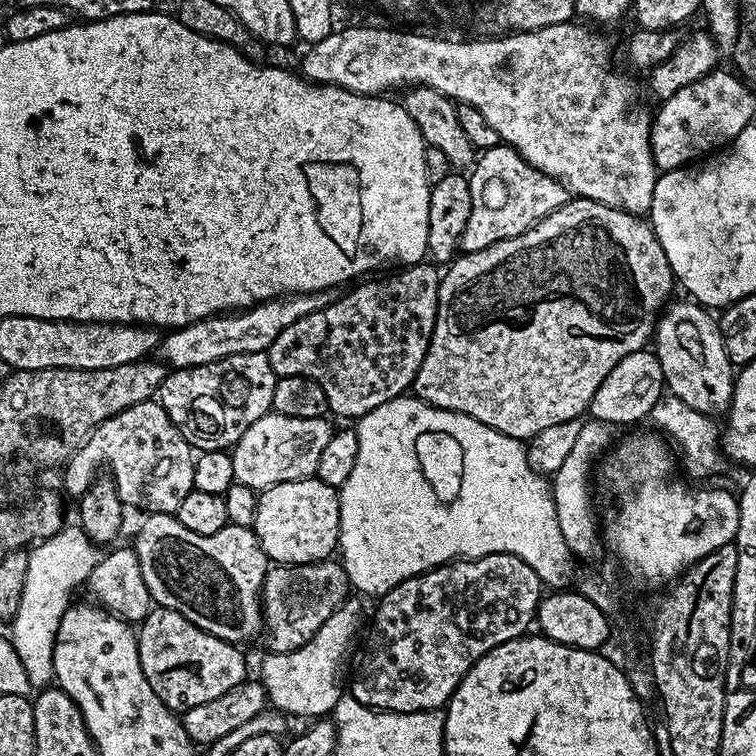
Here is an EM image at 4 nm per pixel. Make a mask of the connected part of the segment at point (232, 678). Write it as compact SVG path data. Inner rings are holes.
M153 607L145 620L139 621L136 645L150 690L162 698L167 708L180 714L188 708L202 706L202 702L222 698L222 694L243 684L249 675L248 664L237 645L194 626L194 622L169 608Z

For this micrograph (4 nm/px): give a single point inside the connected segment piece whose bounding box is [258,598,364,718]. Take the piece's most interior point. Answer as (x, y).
(309, 681)

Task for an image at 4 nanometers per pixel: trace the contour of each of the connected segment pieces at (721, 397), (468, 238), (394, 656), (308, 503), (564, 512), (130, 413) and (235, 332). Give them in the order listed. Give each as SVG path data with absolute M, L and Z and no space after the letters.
M695 302L687 303L673 303L656 321L654 351L658 362L662 366L662 374L664 375L667 391L673 396L682 398L682 402L686 402L686 406L694 406L694 410L699 412L707 412L709 414L717 414L716 412L720 412L720 414L727 413L728 403L732 401L734 366L726 354L726 346L722 342L720 325L709 309Z
M501 143L496 148L486 148L479 153L478 159L470 169L468 176L470 186L470 219L466 221L466 230L462 230L459 251L477 252L494 246L494 242L502 242L530 230L542 218L546 218L563 204L567 204L570 193L560 181L550 178L530 162L526 162L518 153Z
M513 552L490 554L477 560L453 560L450 564L431 568L429 572L423 572L398 582L398 586L391 588L385 596L379 597L377 604L380 605L377 606L376 613L372 616L372 629L368 632L368 645L364 648L364 657L361 658L357 668L355 665L354 675L350 680L350 695L358 702L362 702L362 706L374 708L378 712L434 712L443 709L458 690L462 678L466 678L468 671L485 654L506 642L518 639L533 627L536 619L536 607L540 604L541 595L542 585L538 574L534 570L530 570L530 566L526 566L526 562L522 562L522 558L518 558Z
M315 478L265 488L256 501L254 531L269 561L276 564L313 564L327 560L340 542L339 491Z
M589 419L581 423L578 439L570 449L570 455L566 462L562 462L562 466L558 466L550 480L554 506L558 510L558 526L562 526L562 538L566 538L566 546L576 558L592 556L596 552L598 524L596 528L596 516L592 513L592 488L588 485L588 479L592 476L592 463L596 459L599 461L613 443L612 432L613 429L600 420Z
M155 399L138 402L138 406L130 406L118 414L106 418L106 422L98 425L88 436L87 442L68 459L67 464L63 465L65 488L63 491L65 493L68 491L73 498L83 496L88 485L97 479L98 473L101 471L99 468L103 464L109 468L105 469L116 484L120 500L129 509L145 508L143 511L148 514L153 512L175 514L178 506L182 506L182 498L186 498L186 494L194 491L192 487L194 466L196 465L194 449L186 442L186 438L182 438L178 426L174 426L170 414L166 414L164 407Z
M328 292L289 294L275 300L263 300L252 308L208 316L204 320L187 324L184 328L171 329L160 341L158 356L169 369L175 370L206 366L234 354L267 352L274 338L278 338L278 334L282 334L286 326L298 322L298 318L306 318L306 314L315 312L317 308L325 308L329 303Z

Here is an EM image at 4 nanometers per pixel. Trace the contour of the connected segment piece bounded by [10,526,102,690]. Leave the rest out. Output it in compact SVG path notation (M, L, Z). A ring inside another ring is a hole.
M79 526L61 528L58 534L49 540L39 541L28 552L26 586L22 586L22 603L18 605L18 614L10 621L10 639L33 689L43 690L53 683L56 674L54 646L62 614L66 614L73 603L72 591L87 581L94 566L98 566L101 555L101 545L91 540Z

